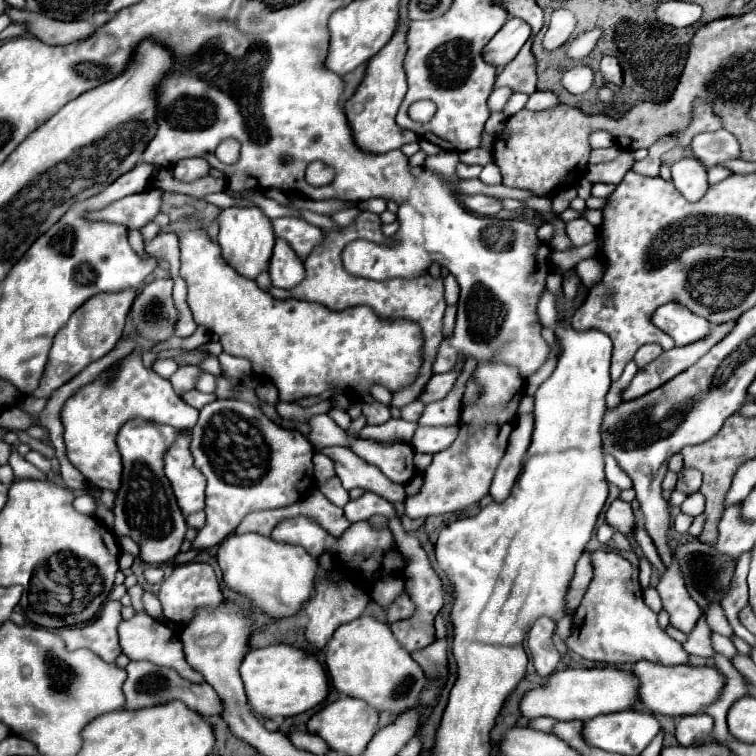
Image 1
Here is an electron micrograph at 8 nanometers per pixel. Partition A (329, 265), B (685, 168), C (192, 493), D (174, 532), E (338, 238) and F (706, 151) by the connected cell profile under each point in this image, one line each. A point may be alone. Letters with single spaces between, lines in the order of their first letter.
A E
B
C
D
F

